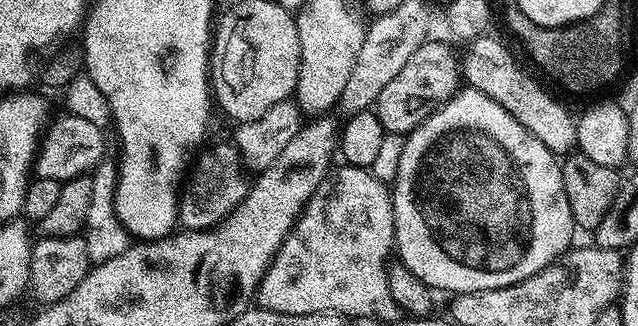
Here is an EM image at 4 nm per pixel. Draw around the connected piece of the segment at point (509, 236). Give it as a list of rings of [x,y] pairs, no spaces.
[[[469,87],[459,88],[453,97],[449,97],[443,105],[439,105],[433,113],[424,118],[410,133],[405,134],[400,151],[400,161],[396,167],[396,175],[392,182],[392,200],[394,203],[394,239],[396,253],[400,256],[401,264],[412,271],[431,290],[447,289],[450,295],[471,293],[472,291],[488,291],[508,287],[512,283],[520,283],[532,275],[536,275],[544,267],[558,260],[563,253],[571,248],[576,226],[572,219],[572,211],[568,207],[568,195],[564,195],[564,179],[559,158],[532,131],[520,127],[496,99],[488,99],[480,91]]]

